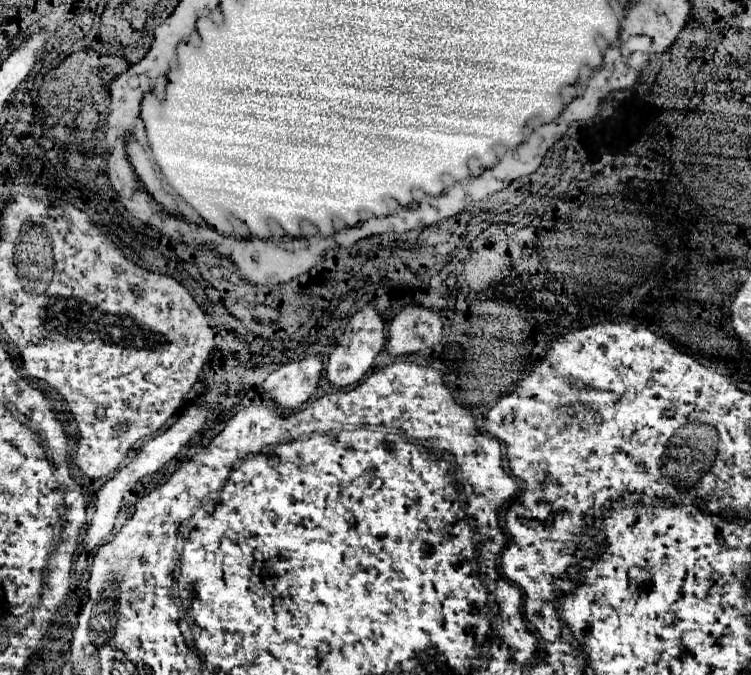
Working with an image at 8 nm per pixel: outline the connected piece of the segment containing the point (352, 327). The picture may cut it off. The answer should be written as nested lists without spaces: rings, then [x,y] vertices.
[[[366,305],[364,309],[360,309],[348,323],[348,331],[346,337],[342,339],[342,343],[332,351],[332,355],[328,357],[328,363],[324,367],[326,371],[326,379],[330,385],[334,385],[336,389],[344,389],[344,387],[352,387],[358,381],[362,381],[362,377],[370,371],[370,367],[374,365],[374,357],[382,351],[384,341],[386,341],[386,325],[380,317],[380,313],[374,309],[374,305]]]

